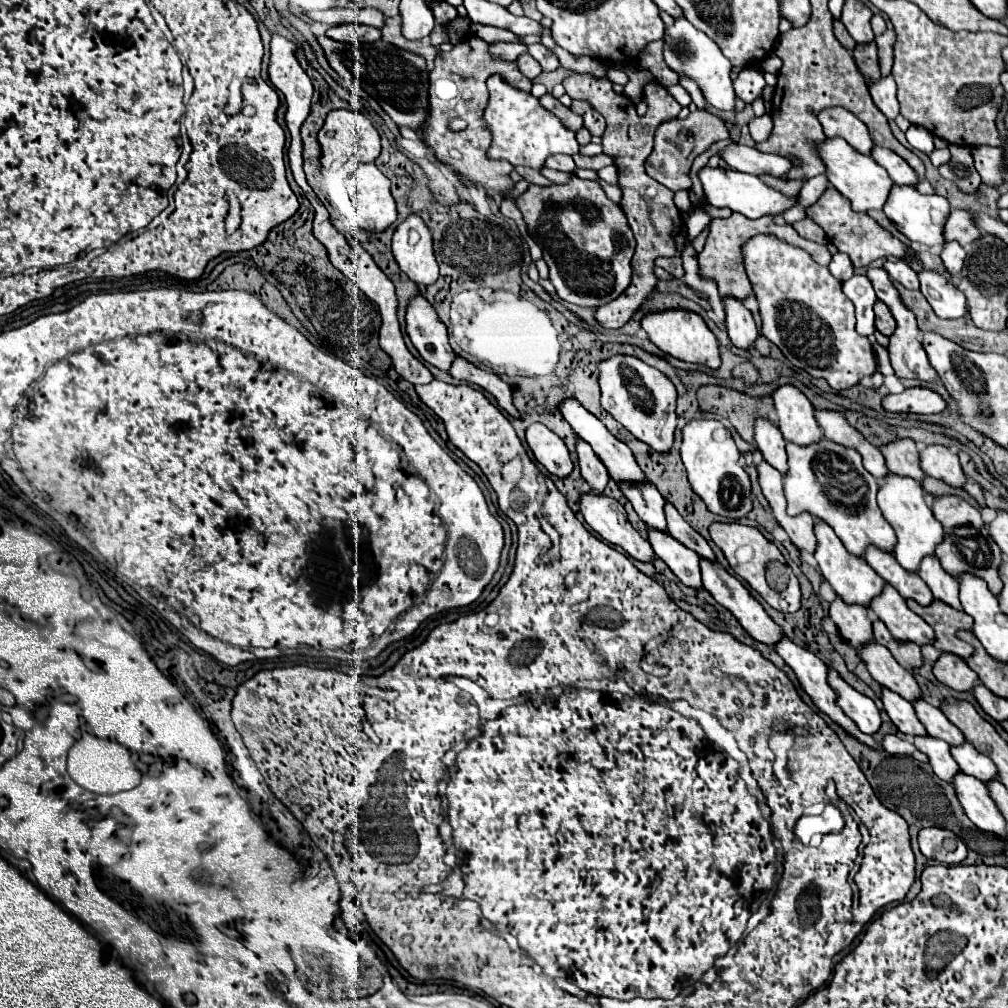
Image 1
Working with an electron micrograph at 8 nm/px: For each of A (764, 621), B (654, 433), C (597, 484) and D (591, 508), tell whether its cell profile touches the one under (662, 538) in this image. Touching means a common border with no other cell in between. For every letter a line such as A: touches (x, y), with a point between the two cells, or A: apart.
A: touches (700, 572)
B: apart
C: apart
D: touches (652, 547)

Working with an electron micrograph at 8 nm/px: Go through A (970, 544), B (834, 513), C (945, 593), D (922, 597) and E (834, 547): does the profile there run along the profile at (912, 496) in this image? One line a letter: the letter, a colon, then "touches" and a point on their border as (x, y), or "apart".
A: touches (940, 525)
B: touches (885, 517)
C: touches (921, 559)
D: touches (902, 565)
E: apart

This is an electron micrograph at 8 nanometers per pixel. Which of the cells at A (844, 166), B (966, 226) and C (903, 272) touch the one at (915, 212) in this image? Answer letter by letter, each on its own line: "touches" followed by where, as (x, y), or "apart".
A: touches (887, 197)
B: touches (944, 225)
C: apart

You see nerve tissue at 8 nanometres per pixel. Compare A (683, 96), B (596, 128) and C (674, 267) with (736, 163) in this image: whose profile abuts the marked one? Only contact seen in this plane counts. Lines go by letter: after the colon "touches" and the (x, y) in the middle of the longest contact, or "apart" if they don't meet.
A: apart
B: apart
C: apart

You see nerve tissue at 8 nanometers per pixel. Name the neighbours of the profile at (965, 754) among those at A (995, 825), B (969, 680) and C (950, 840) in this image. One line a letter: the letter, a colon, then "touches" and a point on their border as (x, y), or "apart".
A: touches (973, 776)
B: apart
C: apart

